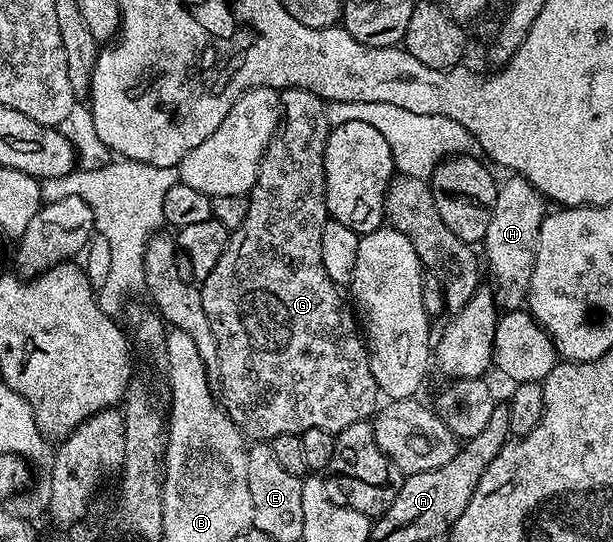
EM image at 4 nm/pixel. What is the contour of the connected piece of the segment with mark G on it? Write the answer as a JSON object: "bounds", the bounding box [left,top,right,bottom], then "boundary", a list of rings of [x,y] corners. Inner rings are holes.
{"bounds":[201,90,381,440],"boundary":[[[308,90],[282,91],[281,121],[271,137],[271,143],[263,153],[255,187],[247,198],[245,220],[236,230],[230,231],[225,252],[221,260],[217,260],[217,268],[213,268],[213,272],[209,272],[209,276],[201,282],[201,304],[205,304],[205,316],[209,316],[209,324],[213,324],[213,336],[217,338],[217,356],[221,368],[221,376],[217,382],[218,385],[223,385],[221,405],[236,426],[251,440],[270,440],[282,434],[300,435],[309,428],[338,432],[349,428],[349,424],[368,421],[381,402],[379,386],[373,380],[373,372],[367,359],[367,347],[361,337],[356,315],[349,309],[345,298],[345,303],[343,303],[343,298],[339,295],[342,294],[340,287],[336,286],[329,272],[325,272],[325,264],[321,264],[321,230],[329,221],[325,200],[325,164],[323,163],[328,133],[327,107],[322,98],[318,98],[316,94]]]}

